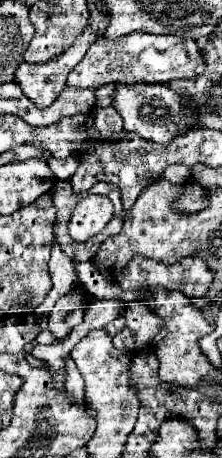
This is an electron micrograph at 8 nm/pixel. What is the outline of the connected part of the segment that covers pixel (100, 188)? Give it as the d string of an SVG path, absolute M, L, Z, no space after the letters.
M107 182L93 184L93 186L89 188L87 194L103 194L103 196L111 196L111 202L115 204L115 216L123 216L121 196L119 196L119 188L115 188L115 184L107 184Z

